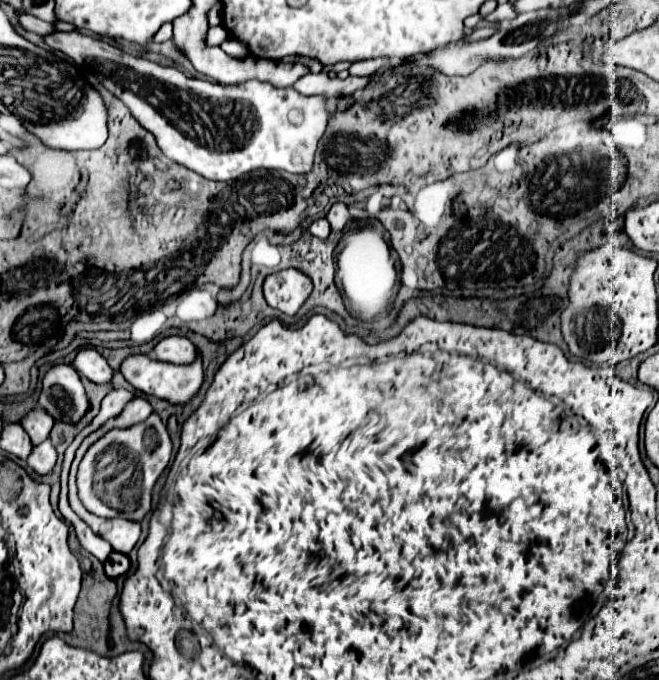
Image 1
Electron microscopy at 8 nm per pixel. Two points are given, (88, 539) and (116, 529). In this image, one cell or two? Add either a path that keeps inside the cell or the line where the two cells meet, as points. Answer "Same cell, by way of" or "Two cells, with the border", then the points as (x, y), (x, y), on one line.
Two cells, with the border (70, 504), (74, 512), (88, 523), (94, 534), (107, 540), (115, 551)

